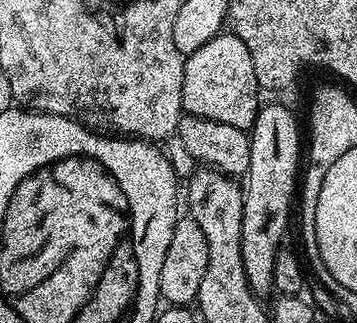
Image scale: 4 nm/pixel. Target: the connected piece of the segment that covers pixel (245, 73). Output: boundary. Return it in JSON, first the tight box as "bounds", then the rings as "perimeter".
{"bounds":[181,32,261,131],"perimeter":[[[221,32],[209,39],[209,43],[197,47],[197,51],[186,54],[181,83],[184,113],[217,123],[229,123],[229,127],[247,131],[259,114],[259,96],[261,90],[253,71],[253,55],[249,55],[249,47],[245,47],[245,43],[241,43],[235,33]]]}

